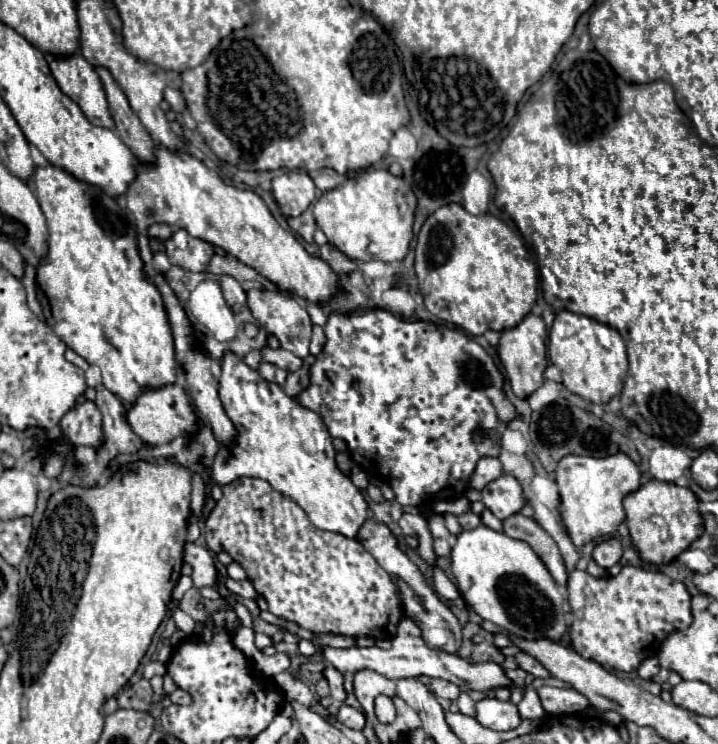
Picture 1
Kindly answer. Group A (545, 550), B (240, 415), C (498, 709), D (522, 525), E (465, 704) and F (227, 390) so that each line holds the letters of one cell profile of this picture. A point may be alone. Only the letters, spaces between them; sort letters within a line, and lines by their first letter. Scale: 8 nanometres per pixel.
A D
B F
C
E

